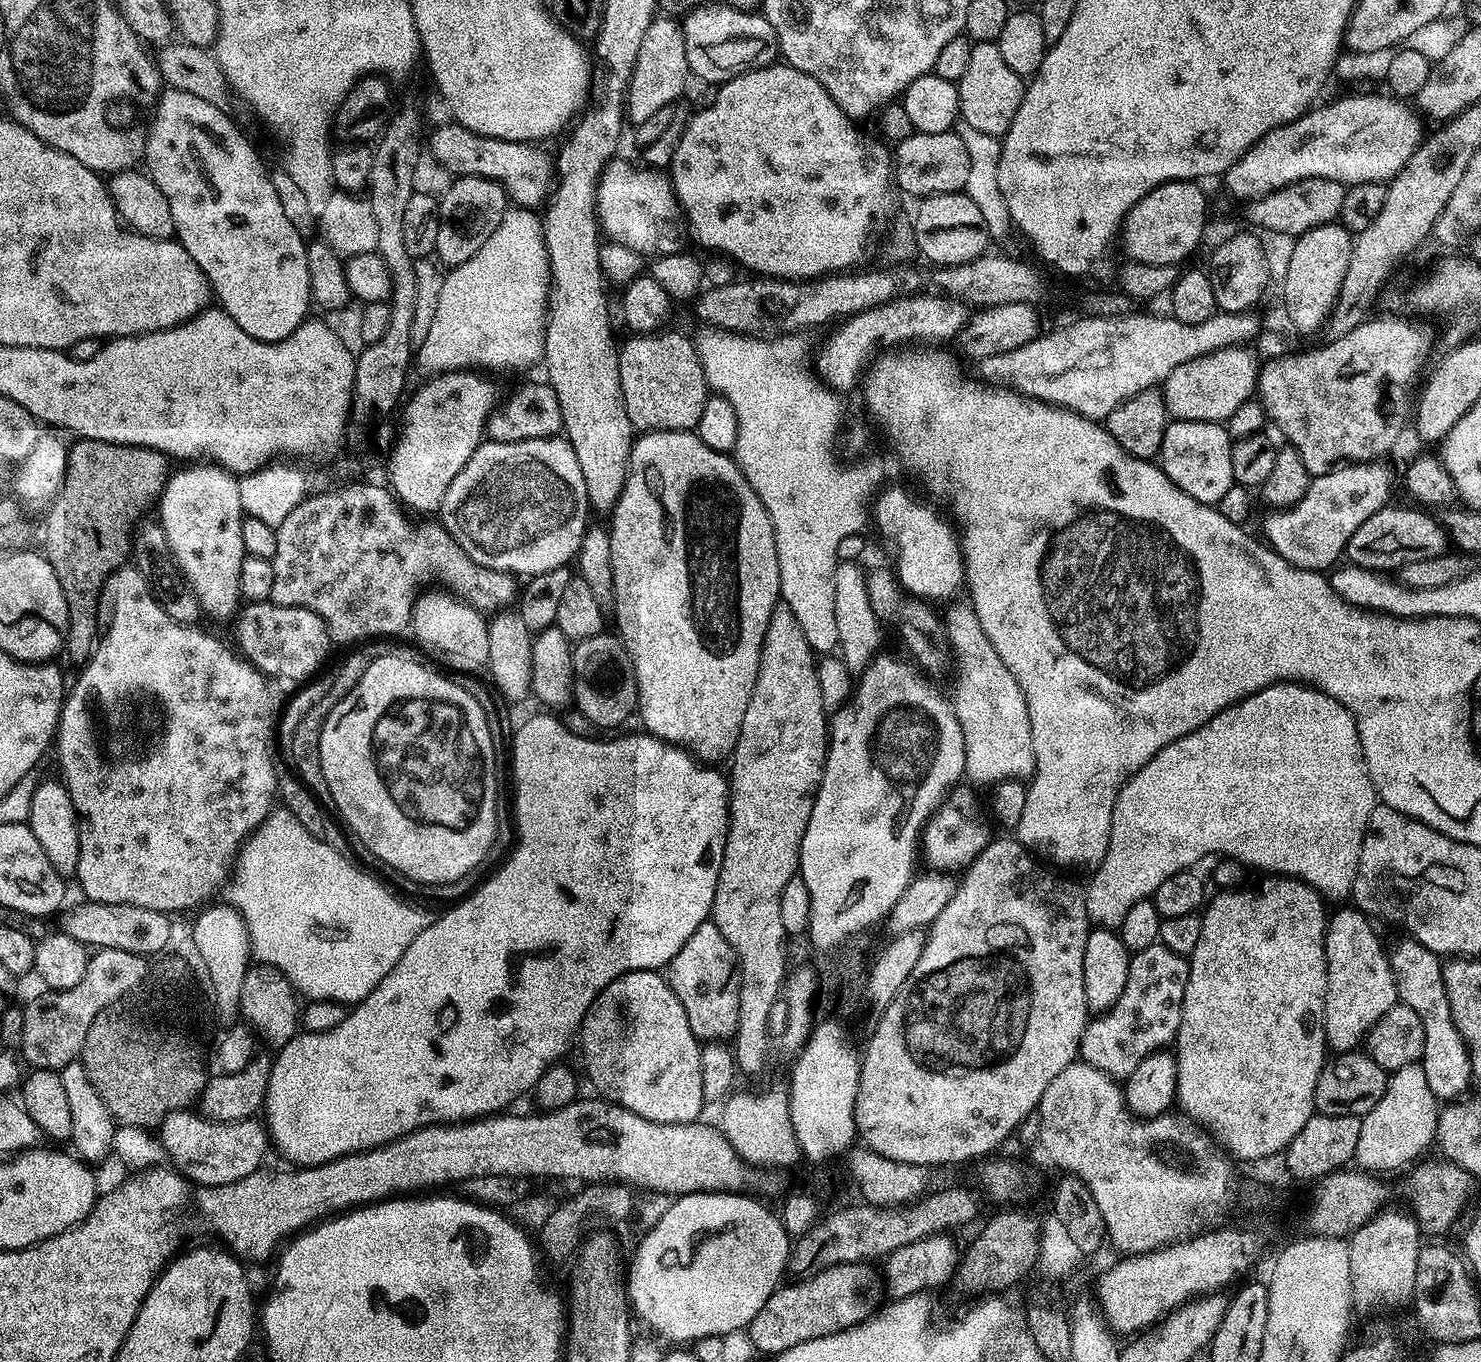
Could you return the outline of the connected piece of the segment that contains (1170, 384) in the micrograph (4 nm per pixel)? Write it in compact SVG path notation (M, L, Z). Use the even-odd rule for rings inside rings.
M1235 346L1214 350L1210 354L1202 354L1190 362L1182 362L1165 378L1162 385L1166 410L1172 420L1211 420L1213 422L1226 422L1238 406L1247 400L1253 399L1258 388L1258 359L1248 346Z

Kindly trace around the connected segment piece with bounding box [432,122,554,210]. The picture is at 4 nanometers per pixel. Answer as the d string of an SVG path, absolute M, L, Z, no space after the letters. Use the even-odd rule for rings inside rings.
M447 123L432 132L432 156L446 171L453 172L453 177L482 176L497 180L504 185L511 203L525 210L539 209L545 203L554 180L554 164L540 146L532 142L480 136L461 124Z

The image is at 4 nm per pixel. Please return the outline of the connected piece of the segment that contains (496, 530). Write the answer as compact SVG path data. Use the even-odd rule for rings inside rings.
M563 435L522 442L498 442L488 438L476 447L470 462L466 462L454 482L450 482L438 509L438 523L465 552L481 552L485 556L482 560L485 568L531 578L575 561L584 531L590 523L588 512L590 505L582 466L578 466L574 446L570 446Z

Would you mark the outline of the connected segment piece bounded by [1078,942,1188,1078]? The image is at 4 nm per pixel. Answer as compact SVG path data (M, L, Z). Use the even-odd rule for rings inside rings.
M1159 942L1130 959L1122 998L1107 1012L1089 1019L1080 1039L1079 1059L1113 1078L1126 1078L1150 1054L1175 1041L1182 1022L1182 1002L1188 981L1188 960Z

